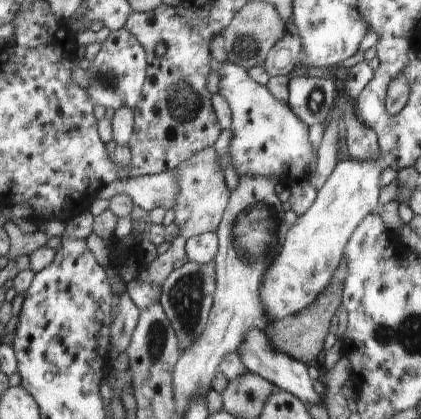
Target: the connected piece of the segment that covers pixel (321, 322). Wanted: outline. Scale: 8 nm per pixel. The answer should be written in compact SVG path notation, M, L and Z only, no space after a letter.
M344 260L342 270L338 270L338 278L334 278L334 286L330 286L330 290L326 294L322 294L322 302L318 302L318 306L310 306L299 314L279 322L278 329L274 332L275 336L269 339L276 350L286 353L289 357L304 364L318 358L318 354L324 348L324 338L328 334L330 320L332 320L332 316L336 314L336 310L340 306L340 298L344 297L342 288L345 288L346 280L348 280L348 266Z

